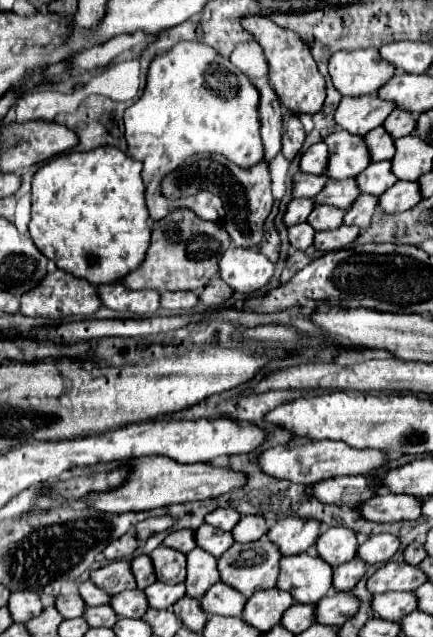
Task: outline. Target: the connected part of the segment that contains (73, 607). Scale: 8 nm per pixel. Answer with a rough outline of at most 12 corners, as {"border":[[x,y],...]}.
{"border":[[59,595],[55,605],[65,619],[83,617],[79,595]]}

